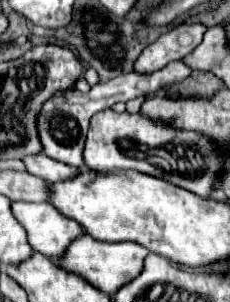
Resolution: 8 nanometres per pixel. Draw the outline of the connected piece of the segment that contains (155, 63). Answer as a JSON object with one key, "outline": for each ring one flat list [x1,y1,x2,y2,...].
{"outline":[[182,24,168,30,154,44,142,50,142,54,134,62,134,72,152,74,174,60,182,60,202,42,204,32,206,28,202,24]]}

